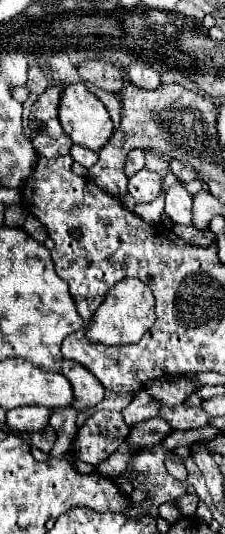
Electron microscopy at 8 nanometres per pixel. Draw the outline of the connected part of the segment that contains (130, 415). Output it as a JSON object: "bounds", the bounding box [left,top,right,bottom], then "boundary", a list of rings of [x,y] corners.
{"bounds":[121,389,161,427],"boundary":[[[143,389],[143,391],[139,391],[139,393],[133,397],[133,401],[121,411],[121,415],[123,415],[125,423],[129,423],[129,425],[133,427],[133,425],[137,425],[137,423],[141,423],[141,421],[145,421],[145,419],[151,419],[151,417],[159,415],[159,409],[161,409],[161,403],[155,401],[155,399],[149,395],[149,391]]]}

